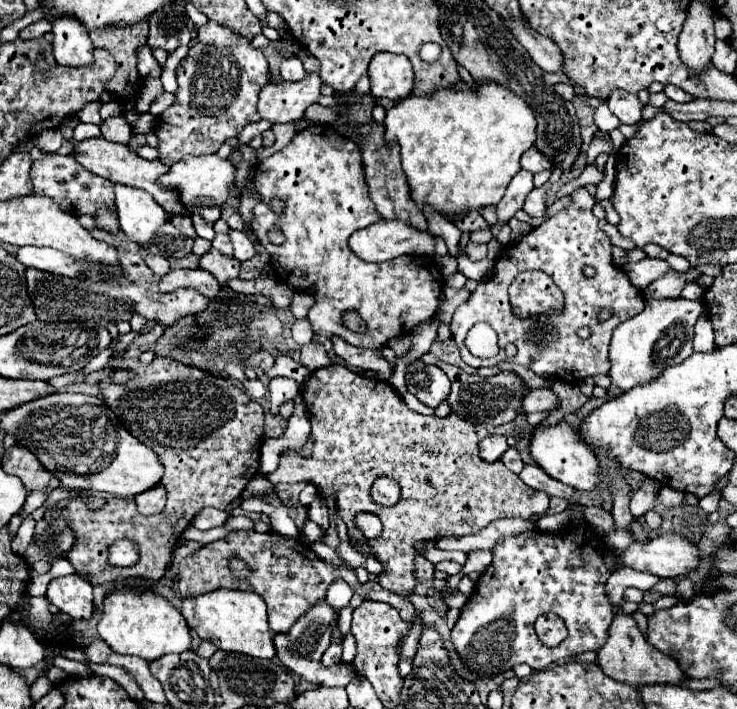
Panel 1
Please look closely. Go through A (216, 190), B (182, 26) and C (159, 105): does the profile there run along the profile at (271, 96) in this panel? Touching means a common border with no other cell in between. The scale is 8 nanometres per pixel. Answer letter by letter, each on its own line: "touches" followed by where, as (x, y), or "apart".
A: apart
B: apart
C: apart

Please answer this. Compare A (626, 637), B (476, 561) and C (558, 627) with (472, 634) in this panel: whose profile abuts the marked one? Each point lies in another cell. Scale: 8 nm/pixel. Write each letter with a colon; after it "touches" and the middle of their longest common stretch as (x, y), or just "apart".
A: touches (606, 633)
B: touches (490, 562)
C: touches (560, 619)

